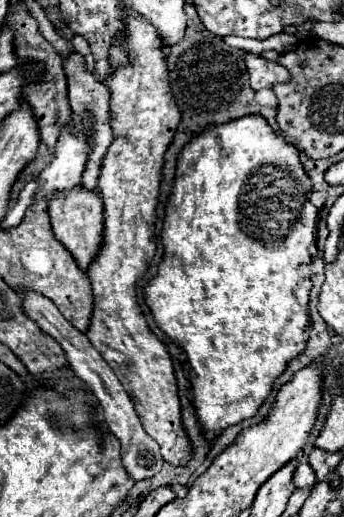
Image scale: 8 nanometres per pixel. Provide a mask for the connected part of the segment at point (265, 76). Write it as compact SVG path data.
M245 53L243 63L247 65L249 73L249 85L257 89L269 89L275 83L285 83L289 81L289 73L285 67L277 65L275 61L267 61L261 55L255 53Z

